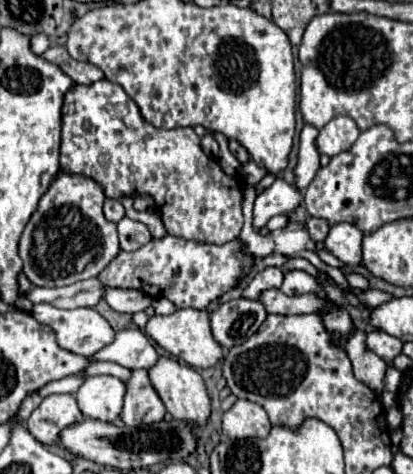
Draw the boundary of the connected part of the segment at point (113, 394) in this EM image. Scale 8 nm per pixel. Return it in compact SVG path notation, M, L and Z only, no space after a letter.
M112 375L88 377L76 393L78 407L84 417L100 421L116 421L126 395L126 383Z

